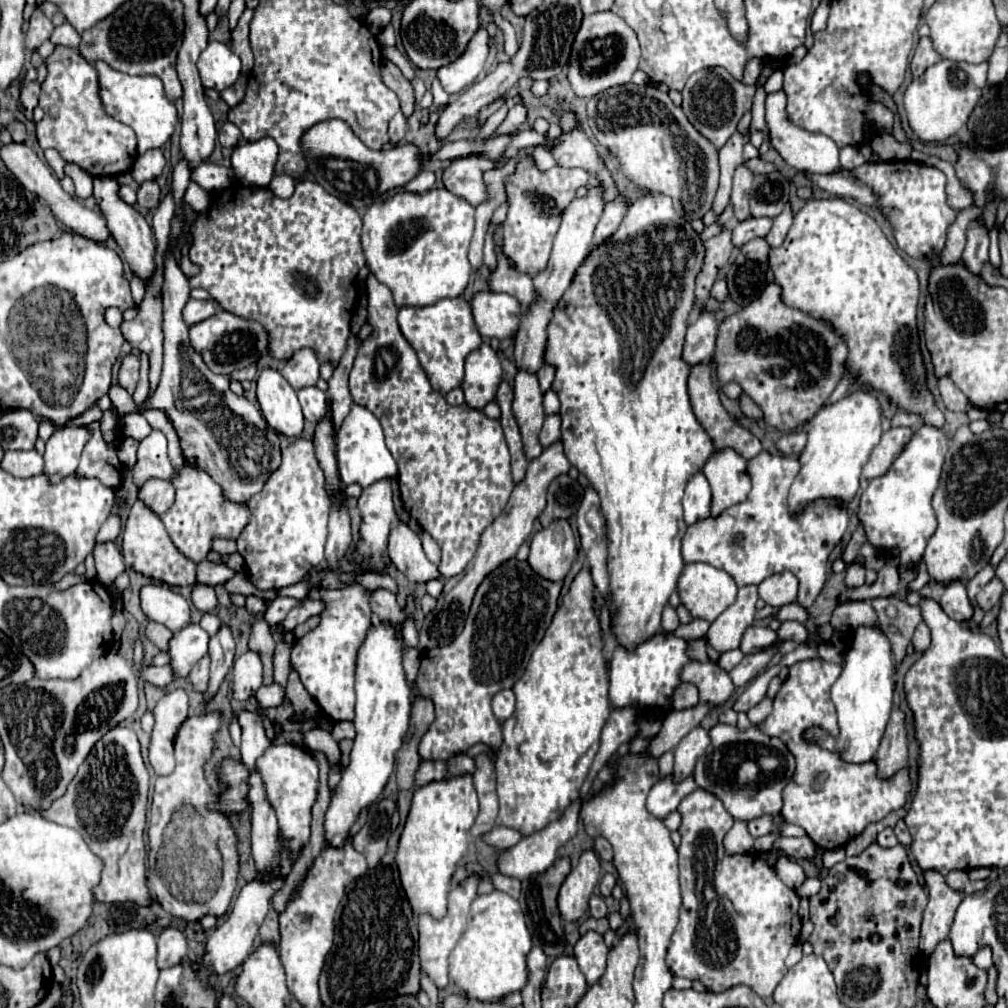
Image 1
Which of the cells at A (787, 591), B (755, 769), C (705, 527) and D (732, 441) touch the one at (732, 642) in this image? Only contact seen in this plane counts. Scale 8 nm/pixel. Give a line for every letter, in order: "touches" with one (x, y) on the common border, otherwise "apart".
A: touches (758, 593)
B: apart
C: touches (747, 585)
D: apart

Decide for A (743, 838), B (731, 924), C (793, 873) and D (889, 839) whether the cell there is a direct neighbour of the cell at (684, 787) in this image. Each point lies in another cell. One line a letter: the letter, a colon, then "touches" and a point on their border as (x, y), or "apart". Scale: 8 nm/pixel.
A: apart
B: touches (684, 797)
C: apart
D: apart

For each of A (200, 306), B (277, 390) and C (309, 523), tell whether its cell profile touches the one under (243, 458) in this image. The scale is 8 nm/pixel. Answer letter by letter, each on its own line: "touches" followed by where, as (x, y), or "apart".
A: touches (182, 315)
B: touches (264, 418)
C: touches (267, 478)

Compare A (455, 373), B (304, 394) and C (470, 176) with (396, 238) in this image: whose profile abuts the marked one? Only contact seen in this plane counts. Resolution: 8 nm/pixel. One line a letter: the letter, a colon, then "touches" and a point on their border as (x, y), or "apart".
A: touches (430, 303)
B: apart
C: touches (459, 196)

